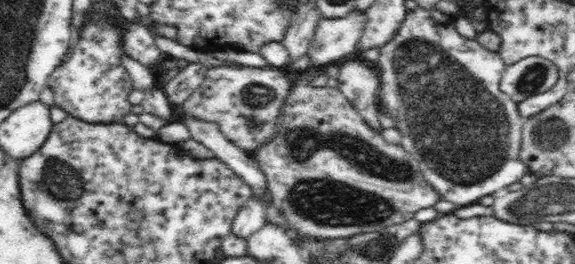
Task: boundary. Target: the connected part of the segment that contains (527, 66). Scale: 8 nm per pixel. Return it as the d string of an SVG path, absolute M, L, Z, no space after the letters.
M527 56L515 64L506 65L500 89L519 104L529 96L547 92L557 80L558 70L553 62L541 56Z

